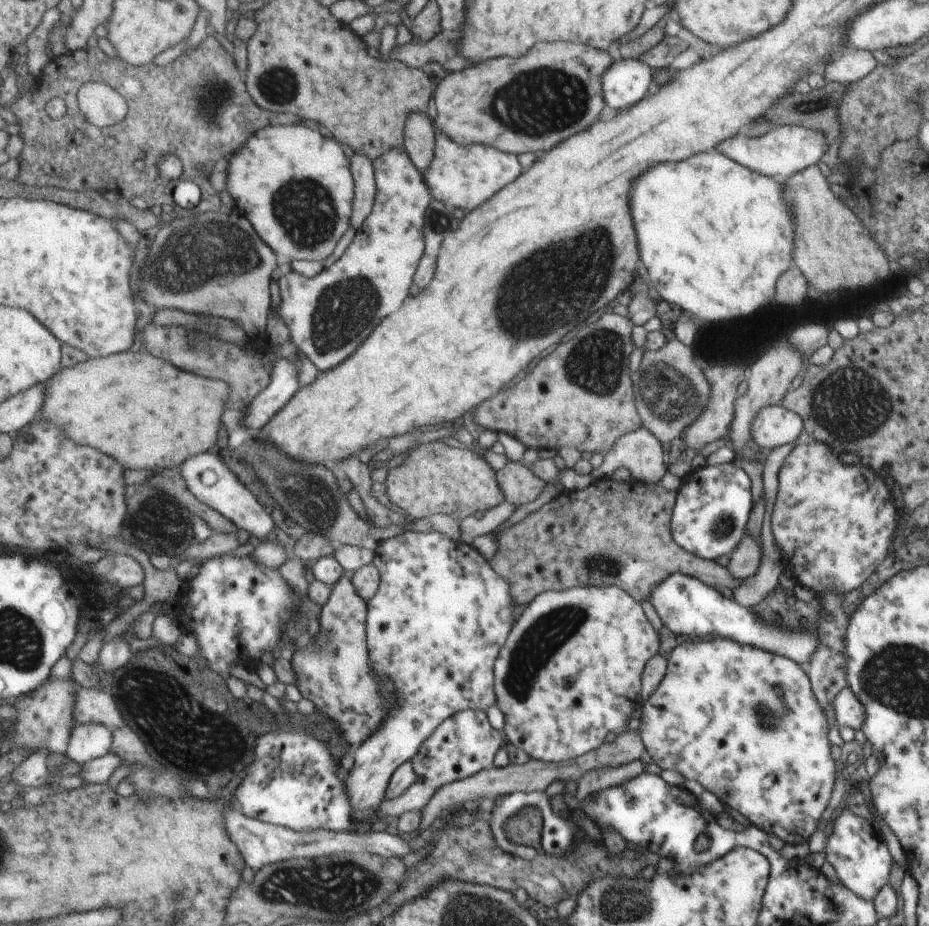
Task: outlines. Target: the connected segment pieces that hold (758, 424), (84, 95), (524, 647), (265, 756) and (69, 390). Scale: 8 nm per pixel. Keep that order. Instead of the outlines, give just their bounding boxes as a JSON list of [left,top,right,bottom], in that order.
[[751,404,801,449],[77,81,130,127],[494,585,659,762],[235,730,359,833],[39,348,227,470]]

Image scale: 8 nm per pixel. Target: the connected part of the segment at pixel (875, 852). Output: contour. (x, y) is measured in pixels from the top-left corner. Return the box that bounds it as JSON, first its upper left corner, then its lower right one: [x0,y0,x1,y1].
[824,811,893,902]

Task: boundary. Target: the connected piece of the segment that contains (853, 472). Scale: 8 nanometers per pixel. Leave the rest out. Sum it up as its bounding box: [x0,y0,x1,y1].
[770,442,899,593]

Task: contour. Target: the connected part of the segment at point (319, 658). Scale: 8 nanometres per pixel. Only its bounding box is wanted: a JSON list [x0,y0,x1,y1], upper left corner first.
[292,571,389,746]

